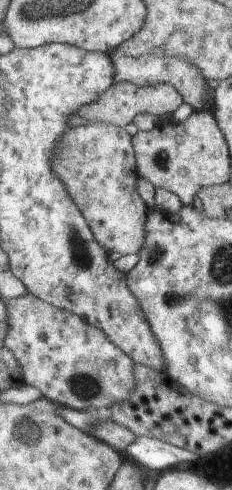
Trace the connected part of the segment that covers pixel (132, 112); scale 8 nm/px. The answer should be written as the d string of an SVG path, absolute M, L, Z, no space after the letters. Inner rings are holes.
M130 81L117 82L97 102L82 108L76 115L92 123L103 122L127 127L129 123L134 123L134 120L142 113L150 113L159 118L169 116L173 111L177 111L184 102L183 96L172 83L163 82L147 89Z

